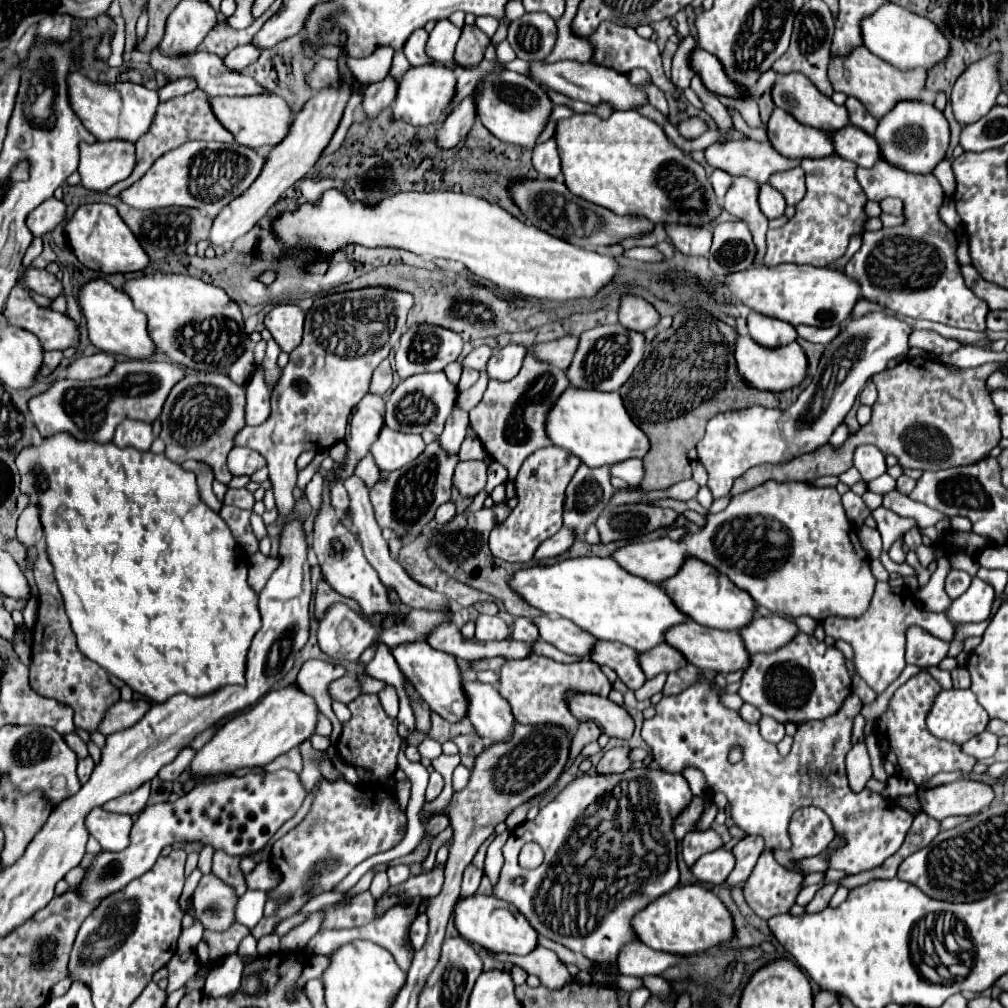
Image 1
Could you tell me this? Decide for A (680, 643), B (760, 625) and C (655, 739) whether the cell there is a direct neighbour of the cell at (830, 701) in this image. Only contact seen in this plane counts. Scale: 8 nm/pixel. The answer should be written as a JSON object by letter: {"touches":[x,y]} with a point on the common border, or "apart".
{"A":{"touches":[749,663]},"B":{"touches":[777,649]},"C":{"touches":[828,716]}}

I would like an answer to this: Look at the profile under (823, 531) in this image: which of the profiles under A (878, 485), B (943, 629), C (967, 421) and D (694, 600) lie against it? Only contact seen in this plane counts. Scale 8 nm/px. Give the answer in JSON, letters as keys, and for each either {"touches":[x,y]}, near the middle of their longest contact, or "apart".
{"A":"apart","B":{"touches":[855,617]},"C":{"touches":[768,480]},"D":{"touches":[719,572]}}

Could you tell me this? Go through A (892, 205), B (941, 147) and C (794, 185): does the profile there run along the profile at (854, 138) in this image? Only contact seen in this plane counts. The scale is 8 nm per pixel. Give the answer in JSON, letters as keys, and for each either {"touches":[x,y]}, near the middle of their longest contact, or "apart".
{"A":"apart","B":{"touches":[878,145]},"C":"apart"}

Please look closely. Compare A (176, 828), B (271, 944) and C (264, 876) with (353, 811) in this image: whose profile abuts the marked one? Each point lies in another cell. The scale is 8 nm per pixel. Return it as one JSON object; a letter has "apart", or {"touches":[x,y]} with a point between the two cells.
{"A":{"touches":[302,784]},"B":{"touches":[264,935]},"C":{"touches":[280,878]}}

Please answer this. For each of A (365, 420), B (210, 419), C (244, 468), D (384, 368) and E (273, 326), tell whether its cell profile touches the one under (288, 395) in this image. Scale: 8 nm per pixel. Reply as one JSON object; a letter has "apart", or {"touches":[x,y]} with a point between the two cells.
{"A":{"touches":[351,414]},"B":{"touches":[235,434]},"C":{"touches":[255,450]},"D":{"touches":[373,373]},"E":{"touches":[302,335]}}

